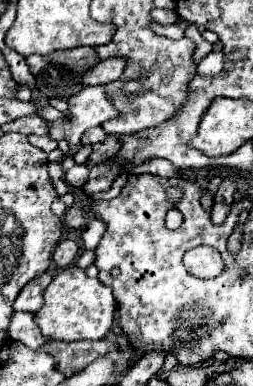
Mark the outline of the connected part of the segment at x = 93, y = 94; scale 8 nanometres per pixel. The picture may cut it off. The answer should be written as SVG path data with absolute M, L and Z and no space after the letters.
M106 84L84 88L80 94L72 96L68 104L68 118L50 122L50 138L54 140L78 144L82 132L120 116L120 112L116 110L116 106L112 106L112 100L108 98Z

